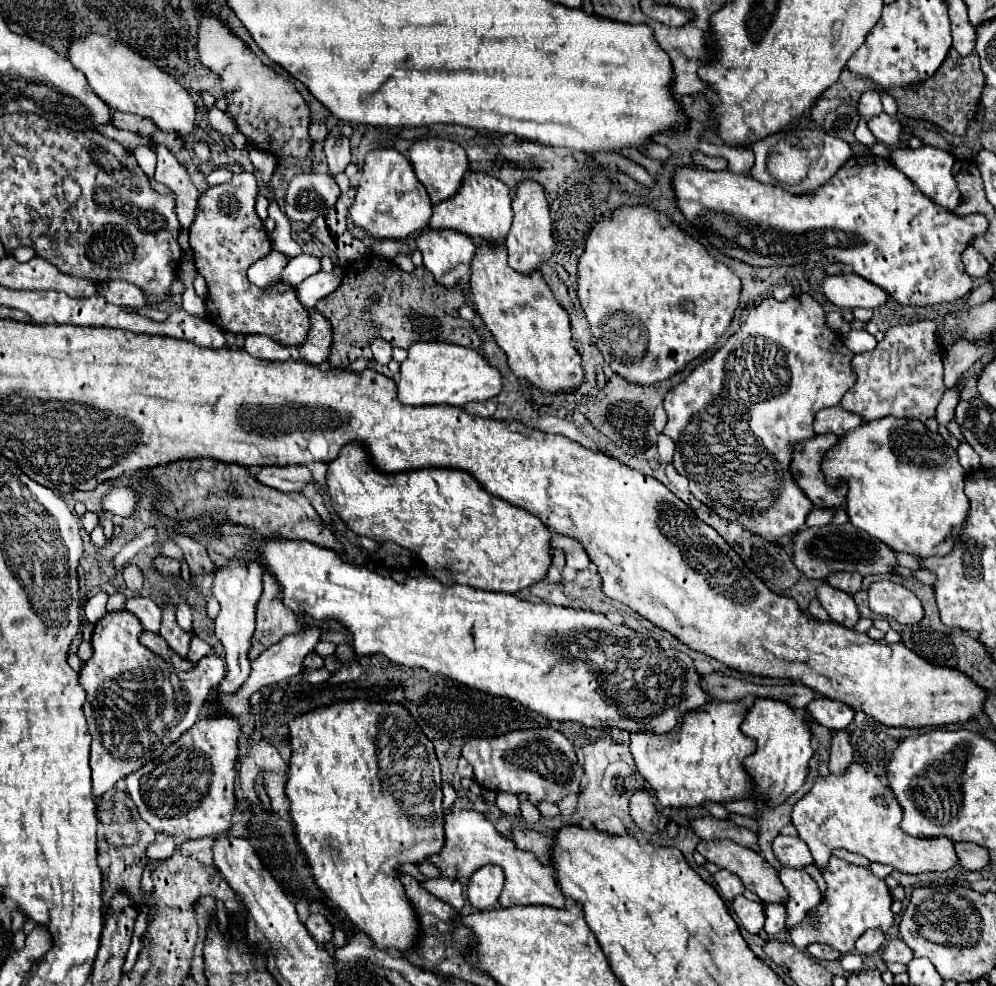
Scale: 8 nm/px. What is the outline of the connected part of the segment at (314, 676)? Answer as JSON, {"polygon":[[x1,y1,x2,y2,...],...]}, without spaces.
{"polygon":[[305,668,305,670,303,670,303,678,305,678,309,684,321,684,321,682,325,682,329,676,331,676,331,672,327,672,325,668,321,668,321,670,309,670,309,668]]}

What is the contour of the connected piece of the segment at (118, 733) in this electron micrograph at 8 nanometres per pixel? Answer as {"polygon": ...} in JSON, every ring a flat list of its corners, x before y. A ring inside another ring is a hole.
{"polygon":[[127,610,103,616,93,632,93,656,79,672,79,684,87,690,83,714,91,734,91,770,93,796,101,798,133,770,161,756,185,730,201,716,207,696,225,676,221,658,203,658,185,674,173,674,173,666,155,658,151,650,139,644,141,622]]}

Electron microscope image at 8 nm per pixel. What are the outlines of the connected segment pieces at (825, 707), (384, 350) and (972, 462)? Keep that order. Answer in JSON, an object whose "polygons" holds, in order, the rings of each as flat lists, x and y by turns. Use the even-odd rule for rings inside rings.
{"polygons":[[[815,698,813,702,809,702,807,712,817,724,829,730,845,730,853,722,853,714,855,714,851,706,825,698]],[[375,338,373,344,371,344,371,350,373,350,373,358,379,362,379,364,389,364,391,362,391,346,381,340,381,338]],[[961,442,959,448,957,448,957,456,959,456,961,466,963,466,967,472,973,472,973,470,979,468,979,458,977,458,977,454,969,448,969,444]]]}

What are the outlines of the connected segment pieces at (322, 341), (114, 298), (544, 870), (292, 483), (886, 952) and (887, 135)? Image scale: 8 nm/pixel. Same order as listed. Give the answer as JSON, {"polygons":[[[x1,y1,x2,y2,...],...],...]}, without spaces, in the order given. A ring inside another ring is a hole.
{"polygons":[[[317,310,309,312,309,320,311,320,311,328,309,328,307,340,303,344,299,344,295,350,299,352,301,360,321,366,327,362,333,332,331,332,329,320,325,316,321,316]],[[101,282,97,286,97,292,101,296,105,296,111,304,117,304,117,306,129,306,129,308,143,308,145,306,145,298,143,298,143,292,141,288,137,288,135,284,129,284,129,282]],[[453,808,445,816,445,846,439,854,429,858,429,862,441,866,443,876,449,878,469,878,477,868,485,864,497,864,505,872,505,886,501,892,501,906,531,906,531,904,545,904,553,908,565,906,565,896,559,894,557,880,551,872,551,866,543,866,533,854,517,850,517,846,499,836,499,832,493,828,493,824,479,812,473,810,457,810]],[[267,466,259,470,257,480,279,492,301,492,313,476,305,466]],[[889,940,883,948,883,960,889,962,901,962,907,964,913,958,913,950,903,940]],[[883,112,883,114,879,114,879,116,869,118,867,126,869,126,869,130,873,132,873,136,875,136,879,142,883,142,883,144,887,144,887,146,903,146,903,144,899,142,901,124,899,124,897,116,889,116,889,114]]]}

